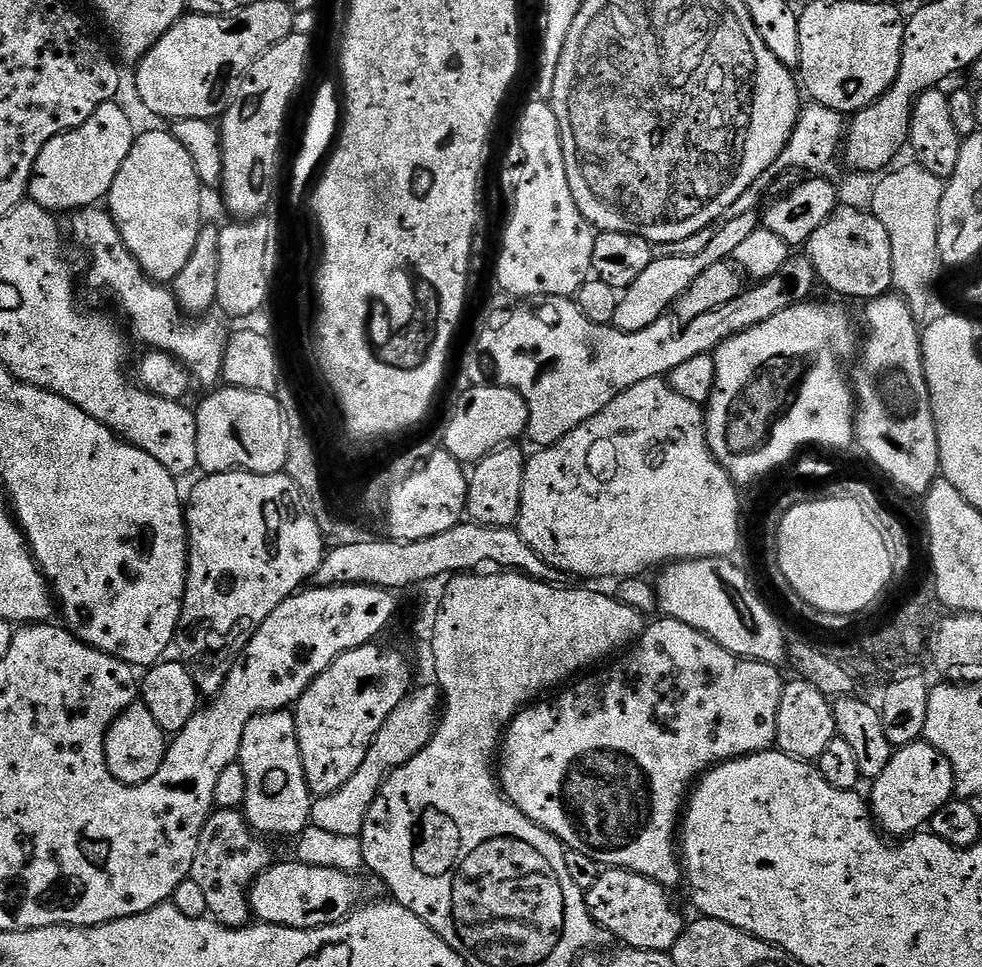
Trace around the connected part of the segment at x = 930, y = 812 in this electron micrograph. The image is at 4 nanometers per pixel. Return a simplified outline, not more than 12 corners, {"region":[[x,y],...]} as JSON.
{"region":[[930,743],[893,751],[871,785],[889,837],[919,833],[956,791]]}

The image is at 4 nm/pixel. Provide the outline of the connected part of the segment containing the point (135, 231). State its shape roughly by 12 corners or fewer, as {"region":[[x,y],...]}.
{"region":[[141,131],[106,204],[154,280],[186,270],[204,212],[192,155]]}

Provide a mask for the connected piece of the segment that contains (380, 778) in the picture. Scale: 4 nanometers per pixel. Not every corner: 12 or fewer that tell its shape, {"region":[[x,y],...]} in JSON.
{"region":[[431,690],[391,711],[346,786],[313,801],[315,827],[347,837],[389,773],[435,736]]}

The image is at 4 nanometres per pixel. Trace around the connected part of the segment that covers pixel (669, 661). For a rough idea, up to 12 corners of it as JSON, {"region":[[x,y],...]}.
{"region":[[686,622],[508,725],[504,795],[565,849],[682,880],[718,764],[786,680]]}

